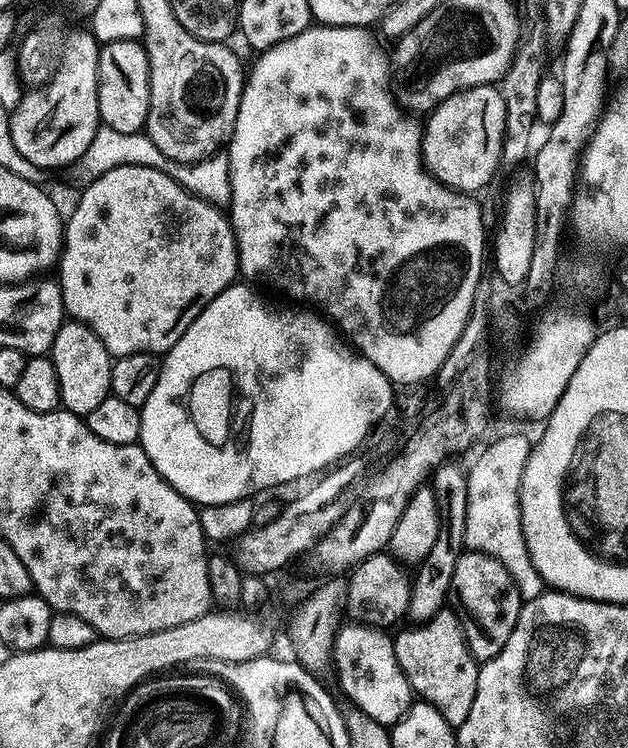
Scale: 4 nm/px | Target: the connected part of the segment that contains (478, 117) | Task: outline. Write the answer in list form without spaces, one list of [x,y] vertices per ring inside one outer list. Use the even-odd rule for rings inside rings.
[[[495,83],[476,84],[473,88],[464,88],[456,92],[442,103],[431,109],[432,117],[422,128],[420,137],[420,155],[424,159],[424,167],[439,184],[445,184],[454,192],[476,194],[479,188],[484,188],[492,180],[496,167],[501,167],[502,142],[506,128],[505,102]]]

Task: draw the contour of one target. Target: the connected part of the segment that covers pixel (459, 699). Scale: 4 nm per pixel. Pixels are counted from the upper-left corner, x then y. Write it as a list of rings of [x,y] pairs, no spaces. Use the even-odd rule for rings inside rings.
[[[441,610],[429,620],[413,623],[410,626],[413,628],[401,627],[401,632],[395,633],[394,643],[398,666],[402,666],[413,693],[423,703],[434,706],[434,710],[438,710],[438,714],[442,714],[455,730],[466,722],[470,706],[474,706],[480,664],[472,657],[464,640],[464,627],[460,625],[459,615],[448,611]]]

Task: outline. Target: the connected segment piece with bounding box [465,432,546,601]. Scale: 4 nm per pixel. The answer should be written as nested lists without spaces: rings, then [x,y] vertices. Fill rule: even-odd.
[[[508,432],[484,448],[484,453],[467,469],[469,501],[466,502],[465,542],[471,551],[498,558],[518,586],[521,601],[538,598],[546,590],[542,574],[526,550],[520,517],[520,483],[533,441],[520,432]]]

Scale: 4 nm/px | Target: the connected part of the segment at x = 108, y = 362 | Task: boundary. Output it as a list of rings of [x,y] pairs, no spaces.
[[[69,319],[61,324],[52,343],[50,359],[58,376],[58,390],[63,411],[86,418],[112,391],[110,374],[114,357],[108,353],[104,343],[94,334],[92,328]]]

